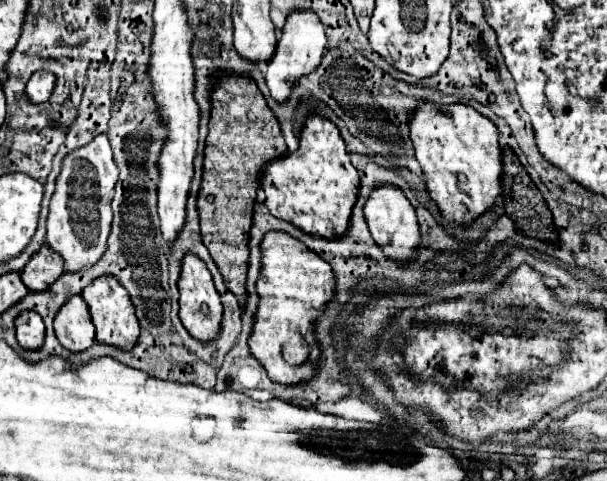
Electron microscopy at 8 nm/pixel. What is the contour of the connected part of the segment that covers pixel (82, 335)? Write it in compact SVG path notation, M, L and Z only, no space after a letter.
M72 296L60 308L60 312L56 314L56 320L54 320L54 330L56 330L58 342L68 352L84 352L94 344L94 324L90 324L90 312L86 312L86 302L82 300L82 296Z

